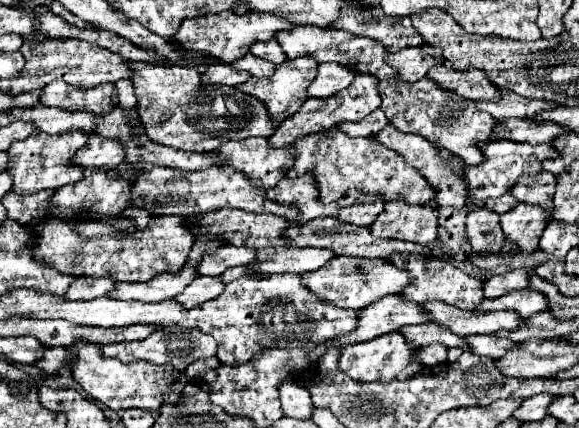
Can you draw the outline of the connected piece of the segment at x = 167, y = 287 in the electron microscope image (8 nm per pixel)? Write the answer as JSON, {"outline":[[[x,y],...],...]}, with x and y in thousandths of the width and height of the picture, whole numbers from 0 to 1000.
{"outline":[[[340,556],[326,603],[316,621],[316,631],[302,640],[271,640],[261,650],[261,659],[240,659],[240,664],[223,664],[223,659],[202,659],[199,678],[192,682],[192,696],[202,701],[244,701],[244,706],[278,706],[278,701],[295,701],[302,687],[313,687],[323,664],[330,664],[344,636],[344,603],[358,593],[358,584],[378,584],[378,575],[389,575],[382,556]]]}

